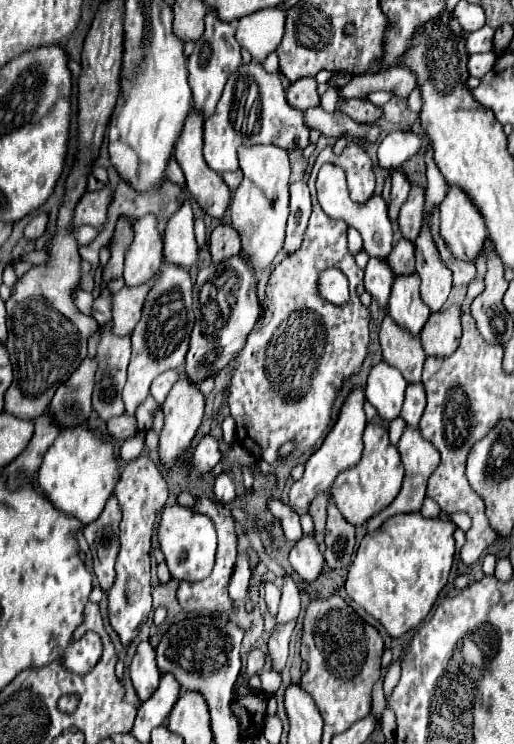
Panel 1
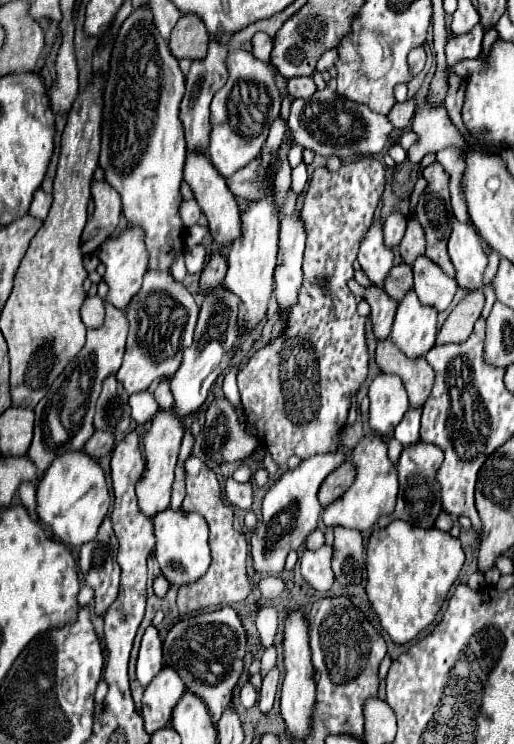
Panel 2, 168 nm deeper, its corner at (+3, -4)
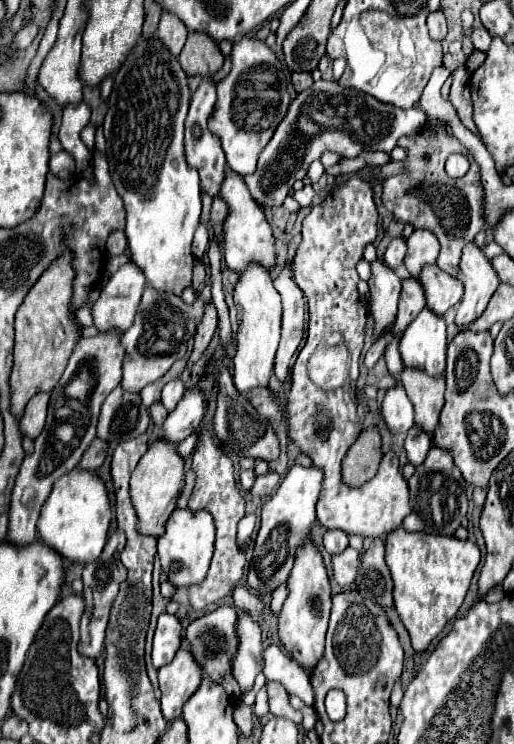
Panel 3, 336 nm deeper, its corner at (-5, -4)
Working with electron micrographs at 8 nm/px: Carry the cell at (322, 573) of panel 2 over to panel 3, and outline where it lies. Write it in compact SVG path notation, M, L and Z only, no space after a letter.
M346 547L342 553L332 555L332 573L334 573L334 581L342 587L352 585L354 577L356 577L356 569L358 569L358 561L360 561L360 553L352 547Z

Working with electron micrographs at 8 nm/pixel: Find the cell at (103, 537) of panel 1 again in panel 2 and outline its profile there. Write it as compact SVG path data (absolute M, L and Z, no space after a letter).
M106 517L100 525L98 535L90 543L82 545L78 561L84 583L94 591L96 615L104 615L118 595L120 565L116 561L116 551L118 539L114 535L110 519Z

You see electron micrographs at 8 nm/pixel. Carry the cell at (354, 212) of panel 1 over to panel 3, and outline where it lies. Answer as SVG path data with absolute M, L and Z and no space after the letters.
M376 259L370 263L372 277L368 279L370 287L370 313L374 317L374 329L376 337L384 333L388 325L396 319L396 307L398 307L398 295L400 295L400 279L398 275L382 261Z

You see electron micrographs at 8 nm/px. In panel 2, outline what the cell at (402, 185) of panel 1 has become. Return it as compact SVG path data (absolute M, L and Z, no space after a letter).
M396 211L392 213L384 223L384 243L388 243L390 249L394 249L406 231L406 219Z

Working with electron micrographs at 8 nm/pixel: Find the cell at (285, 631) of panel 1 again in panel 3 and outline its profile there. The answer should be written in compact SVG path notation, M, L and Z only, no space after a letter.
M268 683L268 701L270 701L270 713L274 717L284 717L290 719L297 725L302 721L302 714L290 707L290 697L286 689L280 683Z

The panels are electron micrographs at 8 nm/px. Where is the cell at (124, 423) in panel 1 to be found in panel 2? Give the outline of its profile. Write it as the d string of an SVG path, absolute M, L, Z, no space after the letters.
M94 431L94 435L88 439L88 443L84 445L84 451L88 451L88 455L92 459L100 459L106 457L114 447L114 435L108 431Z

